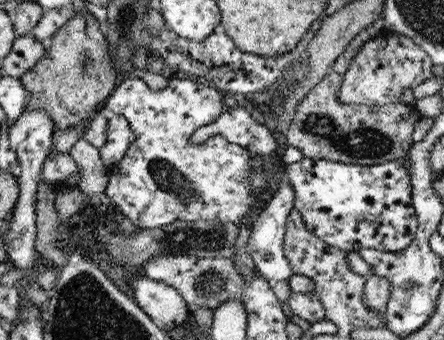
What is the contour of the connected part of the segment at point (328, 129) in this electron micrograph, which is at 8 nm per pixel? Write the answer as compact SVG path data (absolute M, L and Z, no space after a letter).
M330 73L308 93L308 96L297 108L298 112L294 122L284 136L284 146L301 150L301 153L306 158L353 163L361 166L378 165L405 157L413 147L413 132L415 132L415 127L419 125L424 115L415 108L415 105L401 102L383 106L343 103L339 99L343 80L343 74Z

